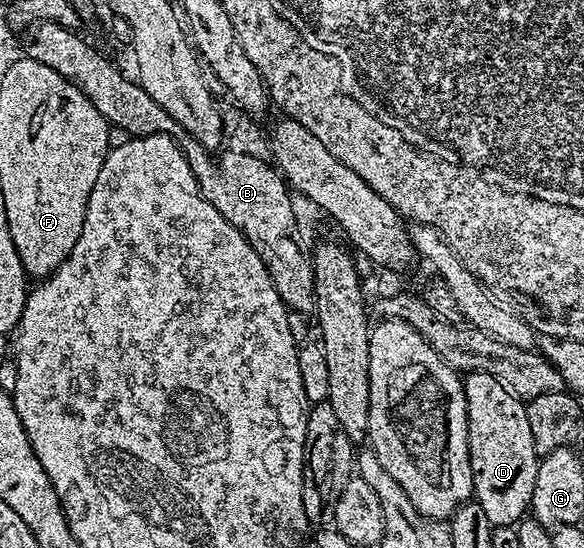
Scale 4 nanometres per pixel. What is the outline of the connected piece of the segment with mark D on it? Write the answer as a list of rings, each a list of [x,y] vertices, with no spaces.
[[[484,372],[465,375],[468,412],[468,452],[472,464],[473,501],[484,508],[488,520],[496,526],[513,526],[530,509],[532,488],[540,455],[532,440],[526,403],[517,398],[499,378]]]

